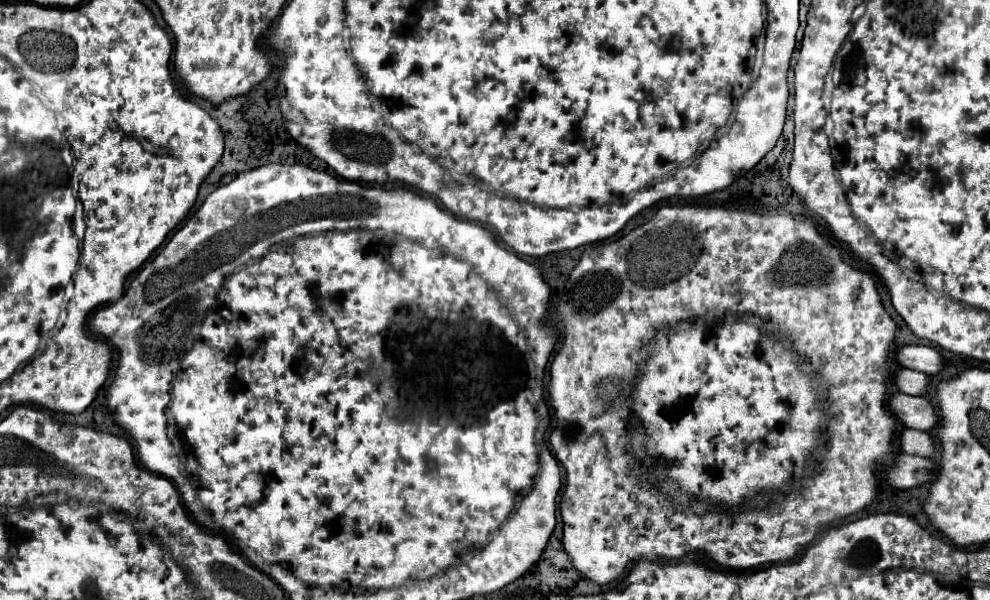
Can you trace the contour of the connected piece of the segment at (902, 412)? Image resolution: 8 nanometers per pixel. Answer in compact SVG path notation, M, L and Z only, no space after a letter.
M899 393L889 401L889 405L893 413L897 415L897 419L903 421L905 427L911 427L911 429L931 431L939 421L935 407L925 397L911 397L911 395Z

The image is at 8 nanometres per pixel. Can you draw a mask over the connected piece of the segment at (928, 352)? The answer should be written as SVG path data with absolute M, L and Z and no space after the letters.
M905 345L897 353L897 363L901 367L915 369L915 371L921 371L925 375L937 375L943 369L945 359L933 347Z

